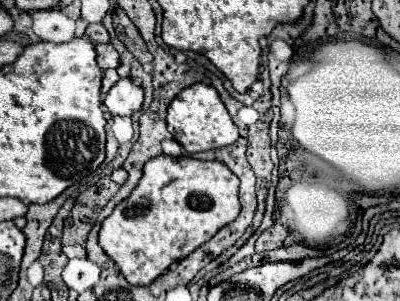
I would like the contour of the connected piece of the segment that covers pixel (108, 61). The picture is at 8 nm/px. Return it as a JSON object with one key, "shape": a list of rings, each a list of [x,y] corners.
{"shape":[[[97,43],[95,51],[97,51],[97,65],[101,69],[119,67],[119,53],[115,51],[115,47],[111,43]]]}

